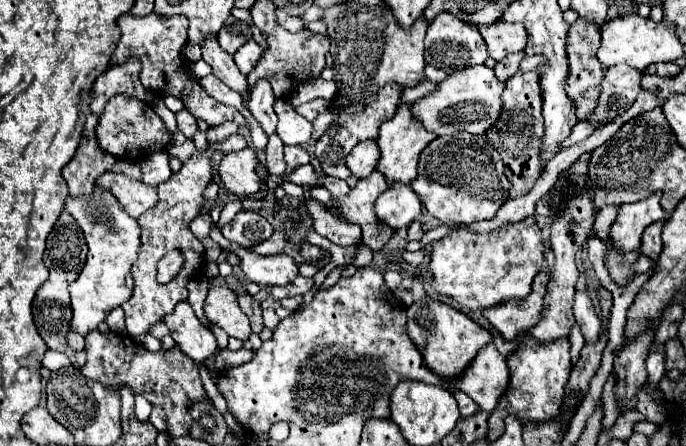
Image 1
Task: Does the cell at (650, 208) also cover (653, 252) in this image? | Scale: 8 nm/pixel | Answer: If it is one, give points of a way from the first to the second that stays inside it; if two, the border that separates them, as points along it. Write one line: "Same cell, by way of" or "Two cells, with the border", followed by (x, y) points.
Two cells, with the border (641, 249), (641, 239), (644, 230), (654, 222), (665, 221)

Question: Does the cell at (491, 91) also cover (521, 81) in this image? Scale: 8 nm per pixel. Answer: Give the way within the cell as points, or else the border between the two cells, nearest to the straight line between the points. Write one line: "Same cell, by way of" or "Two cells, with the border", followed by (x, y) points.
Two cells, with the border (485, 135), (500, 119), (501, 109), (503, 109), (502, 94), (506, 87), (505, 81)

